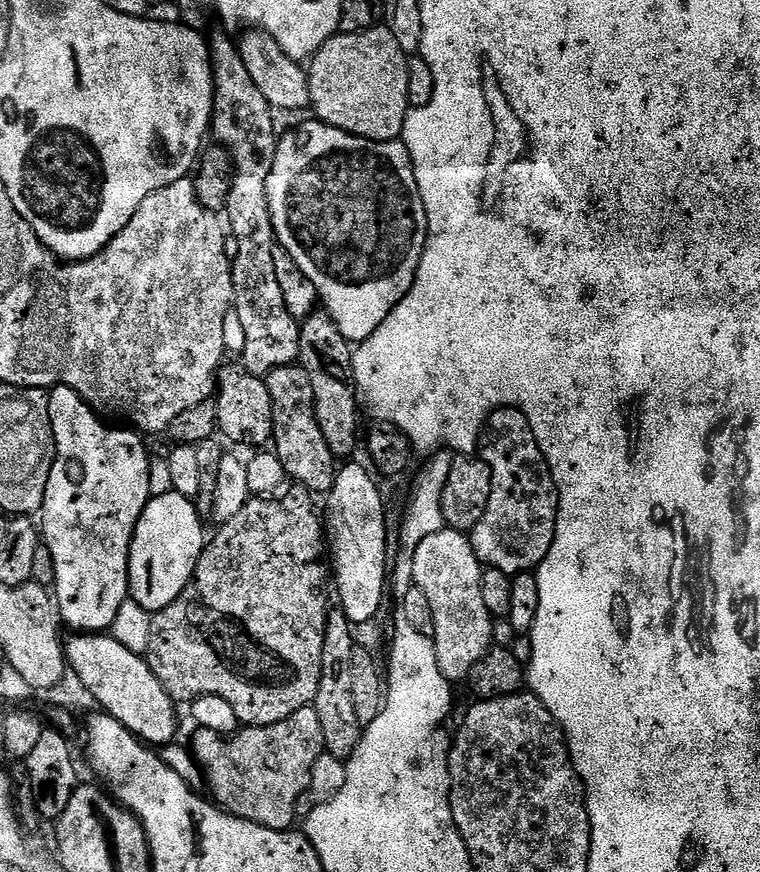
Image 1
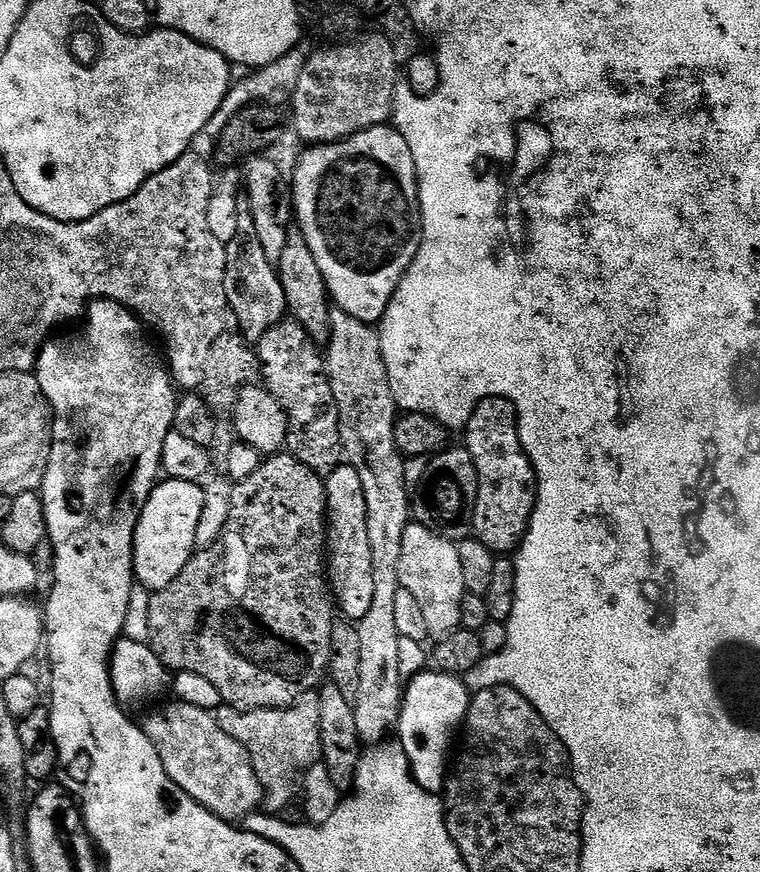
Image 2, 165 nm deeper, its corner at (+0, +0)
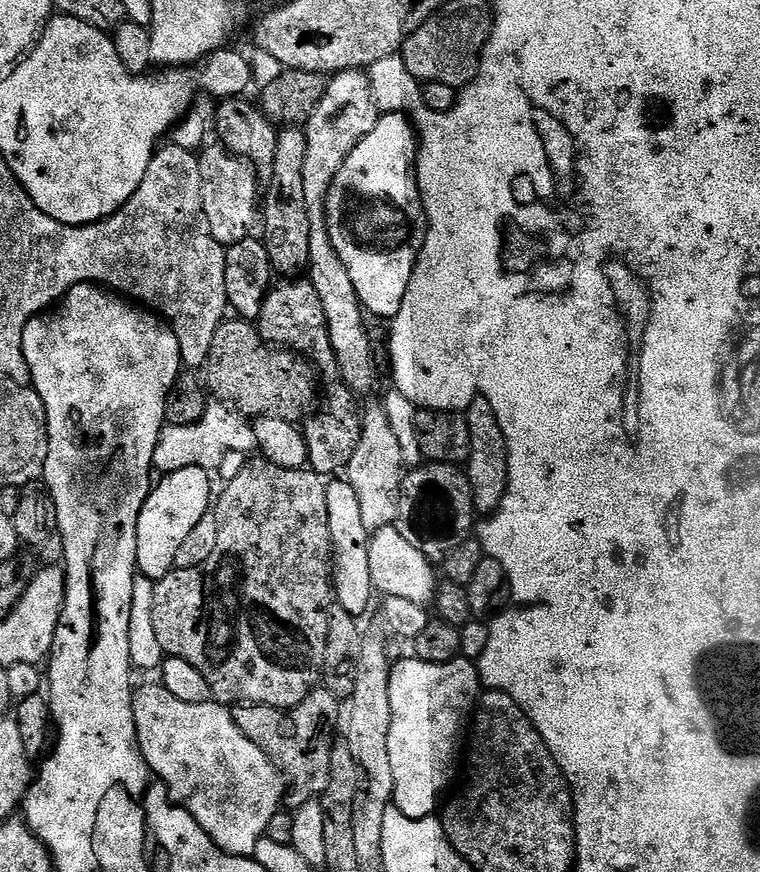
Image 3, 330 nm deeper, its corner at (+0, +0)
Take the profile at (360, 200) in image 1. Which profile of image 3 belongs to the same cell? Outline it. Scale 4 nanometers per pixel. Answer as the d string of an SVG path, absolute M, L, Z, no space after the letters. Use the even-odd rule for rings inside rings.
M386 112L381 115L379 122L374 126L374 130L370 134L366 134L366 138L362 138L362 142L358 142L358 146L354 146L350 158L346 158L346 162L342 162L342 170L338 170L338 174L328 191L326 222L330 230L330 242L334 242L334 250L338 250L338 258L342 258L346 271L350 273L350 278L354 278L354 290L358 294L365 313L372 315L373 312L374 315L381 316L384 322L391 321L392 317L398 314L398 310L402 310L402 298L406 298L406 294L412 287L412 271L416 265L416 259L420 256L424 239L428 233L428 219L424 213L424 203L420 197L420 188L416 185L417 173L414 169L417 167L417 164L418 137L411 119L402 112Z

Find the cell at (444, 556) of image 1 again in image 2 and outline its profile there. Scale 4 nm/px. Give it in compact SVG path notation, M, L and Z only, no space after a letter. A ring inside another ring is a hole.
M409 523L406 534L402 534L402 558L398 562L398 578L400 579L401 588L410 590L410 594L414 594L414 599L417 600L418 606L422 606L422 614L426 614L429 637L451 638L461 631L466 589L460 549L453 541L447 540L439 532L431 532L424 524Z

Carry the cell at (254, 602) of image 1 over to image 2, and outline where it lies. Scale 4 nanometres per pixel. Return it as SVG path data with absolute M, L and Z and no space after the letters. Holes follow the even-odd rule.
M276 454L268 460L259 465L256 471L251 476L244 477L231 489L232 494L232 509L230 510L230 518L228 519L227 526L224 527L224 532L220 536L220 543L216 551L201 551L199 554L193 555L192 561L186 565L182 570L182 574L178 574L178 578L174 578L174 582L170 582L170 586L166 586L161 592L151 593L152 601L150 602L150 634L148 635L148 643L152 645L154 654L158 654L158 658L165 666L168 667L169 673L175 674L178 672L189 672L190 674L199 674L201 678L207 678L216 689L218 694L222 694L224 704L229 709L237 712L257 712L263 708L291 708L292 705L297 704L299 700L304 699L305 696L315 693L316 687L320 684L320 679L323 676L327 677L330 672L330 665L332 663L332 630L337 623L338 616L334 611L334 597L331 587L328 582L328 574L326 571L326 529L328 527L328 499L326 498L326 490L324 489L324 480L319 472L310 470L310 466L306 466L301 460L296 459L291 454Z

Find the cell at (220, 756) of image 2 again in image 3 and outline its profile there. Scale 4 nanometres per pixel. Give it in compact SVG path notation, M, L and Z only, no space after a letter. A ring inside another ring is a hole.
M156 682L133 691L132 709L140 753L168 787L172 803L188 811L222 851L231 856L252 856L254 846L269 831L276 811L286 800L280 771L242 734L231 711L216 701L179 701Z

